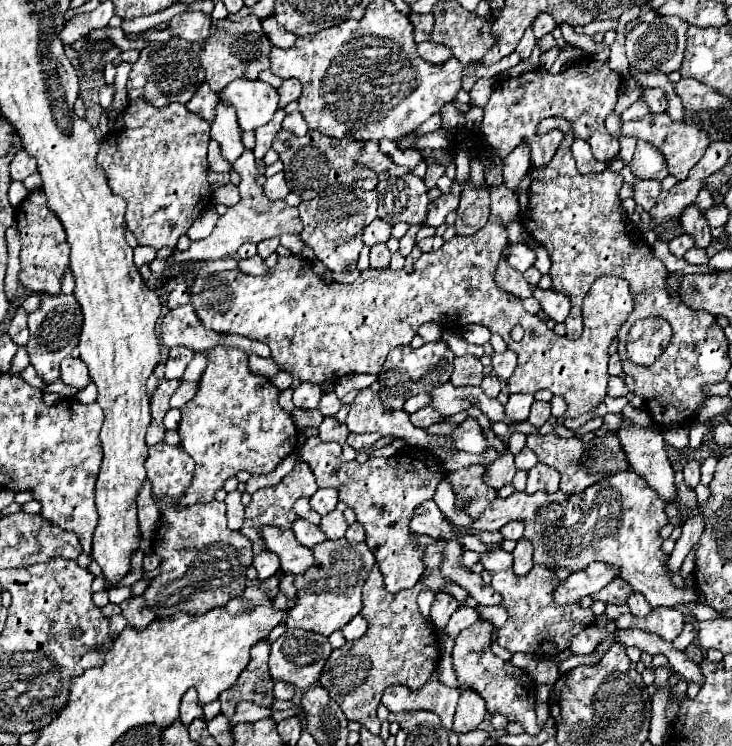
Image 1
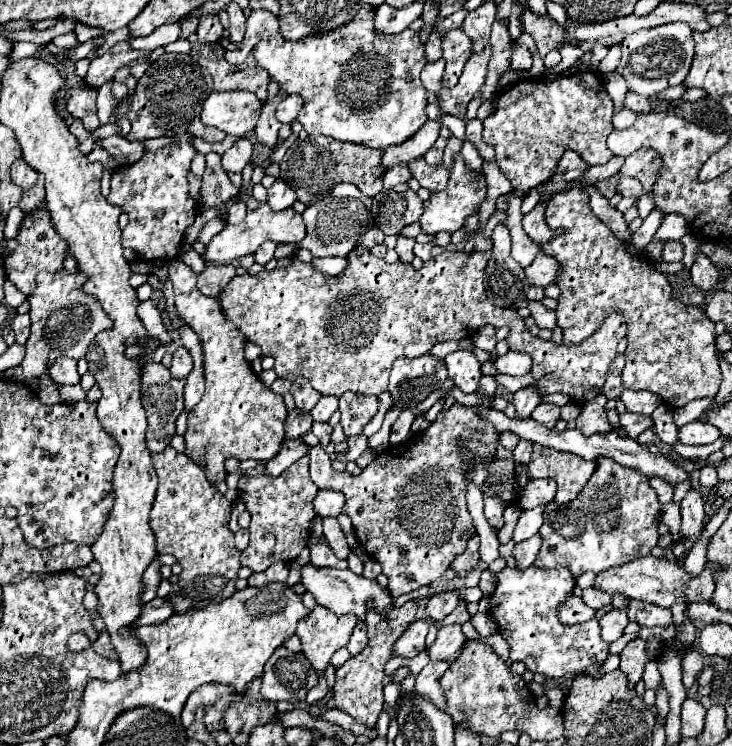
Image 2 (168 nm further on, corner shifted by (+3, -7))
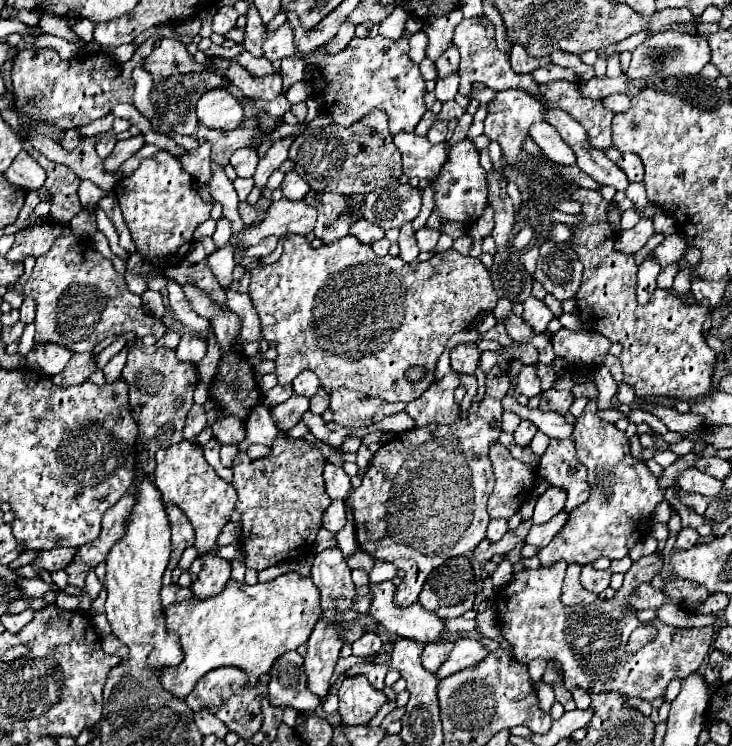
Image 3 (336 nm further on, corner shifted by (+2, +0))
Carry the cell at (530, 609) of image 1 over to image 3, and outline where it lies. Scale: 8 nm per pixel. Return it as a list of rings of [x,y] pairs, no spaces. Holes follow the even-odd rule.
[[[554,563],[552,567],[528,569],[516,573],[514,579],[496,593],[494,603],[498,609],[498,625],[502,637],[512,645],[518,663],[530,663],[536,657],[554,659],[562,665],[564,687],[574,691],[576,687],[586,693],[618,691],[628,697],[654,701],[664,697],[666,685],[672,679],[686,679],[698,671],[716,633],[716,627],[670,627],[658,617],[648,621],[658,629],[658,637],[644,645],[636,653],[626,653],[630,633],[642,625],[636,617],[636,609],[620,605],[616,599],[598,599],[590,607],[566,607],[560,601],[566,563]],[[590,617],[590,623],[578,623],[578,619]],[[656,675],[660,679],[656,681]]]

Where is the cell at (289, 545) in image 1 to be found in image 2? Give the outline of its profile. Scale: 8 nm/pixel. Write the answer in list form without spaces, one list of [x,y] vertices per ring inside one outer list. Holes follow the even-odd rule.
[[[305,564],[305,566],[299,568],[299,572],[301,572],[303,588],[317,600],[317,604],[323,604],[323,606],[331,608],[335,614],[357,614],[357,618],[363,620],[367,602],[371,602],[371,606],[379,612],[389,610],[393,606],[393,598],[387,590],[379,588],[379,584],[375,580],[367,580],[363,576],[357,576],[351,570],[317,568],[313,564]]]

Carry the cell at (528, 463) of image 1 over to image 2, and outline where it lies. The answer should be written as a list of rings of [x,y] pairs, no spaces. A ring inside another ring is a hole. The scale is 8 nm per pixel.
[[[521,440],[521,442],[517,444],[517,448],[513,450],[513,460],[515,460],[515,464],[527,466],[527,464],[531,462],[531,446],[533,446],[533,442],[527,442],[527,440]]]

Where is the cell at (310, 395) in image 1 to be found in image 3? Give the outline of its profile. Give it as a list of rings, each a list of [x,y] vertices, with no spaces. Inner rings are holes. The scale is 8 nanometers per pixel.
[[[310,369],[302,371],[302,373],[292,381],[294,393],[296,393],[296,395],[304,395],[304,397],[310,397],[312,393],[316,393],[316,385],[320,385],[320,383],[318,383],[318,377],[316,377],[316,373],[310,371]]]

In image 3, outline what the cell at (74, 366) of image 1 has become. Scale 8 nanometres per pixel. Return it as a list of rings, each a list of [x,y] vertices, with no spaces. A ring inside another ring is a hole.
[[[38,343],[24,355],[28,367],[48,377],[58,375],[68,365],[70,357],[72,357],[72,351],[56,343]]]

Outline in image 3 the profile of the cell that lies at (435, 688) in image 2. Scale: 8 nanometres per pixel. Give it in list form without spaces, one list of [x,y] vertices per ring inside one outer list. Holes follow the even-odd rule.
[[[460,637],[456,643],[454,643],[454,649],[448,657],[448,661],[444,663],[444,667],[440,667],[440,671],[436,673],[438,679],[442,677],[448,677],[452,675],[454,671],[462,671],[466,667],[472,667],[480,661],[484,661],[488,657],[490,649],[484,647],[480,643],[480,639],[470,639],[470,637]]]

